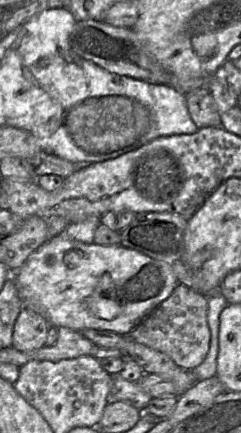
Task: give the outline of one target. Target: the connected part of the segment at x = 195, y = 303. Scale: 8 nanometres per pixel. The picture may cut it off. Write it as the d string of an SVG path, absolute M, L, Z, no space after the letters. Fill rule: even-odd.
M178 284L171 295L138 323L129 336L140 344L166 354L180 368L192 370L203 362L210 348L207 312L205 295Z

